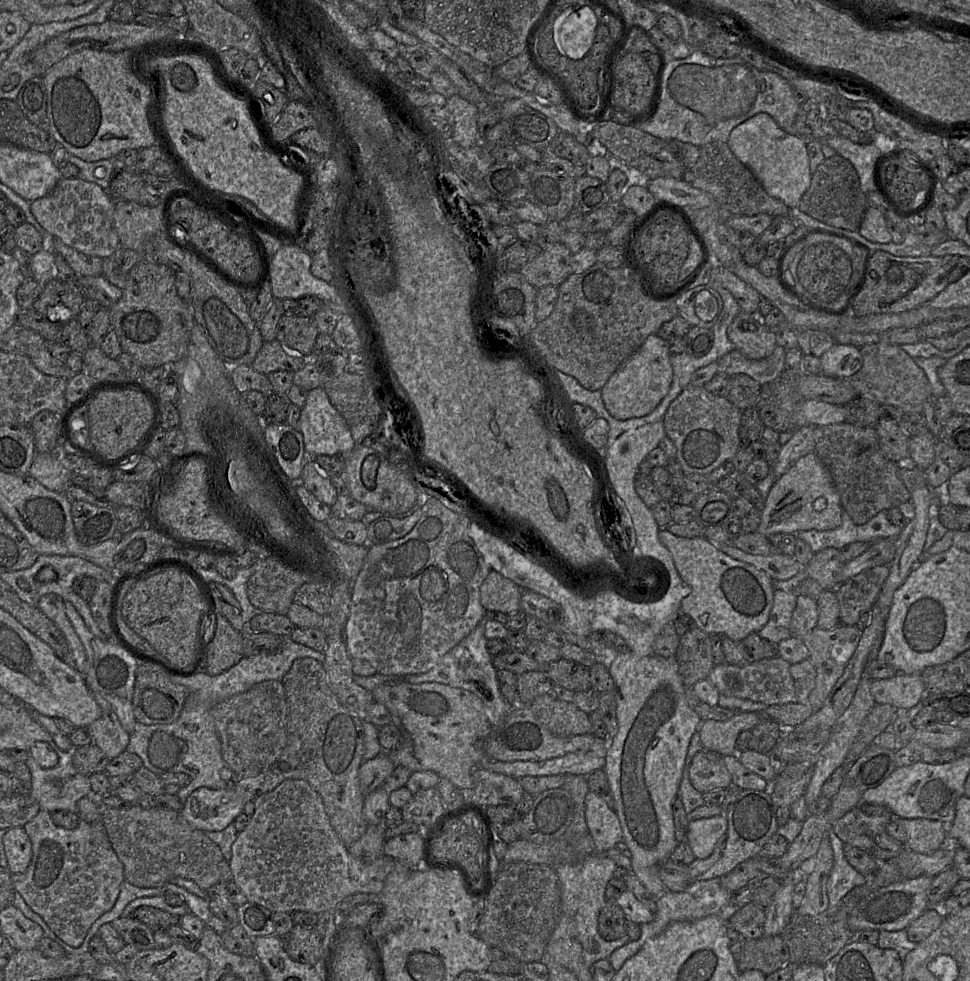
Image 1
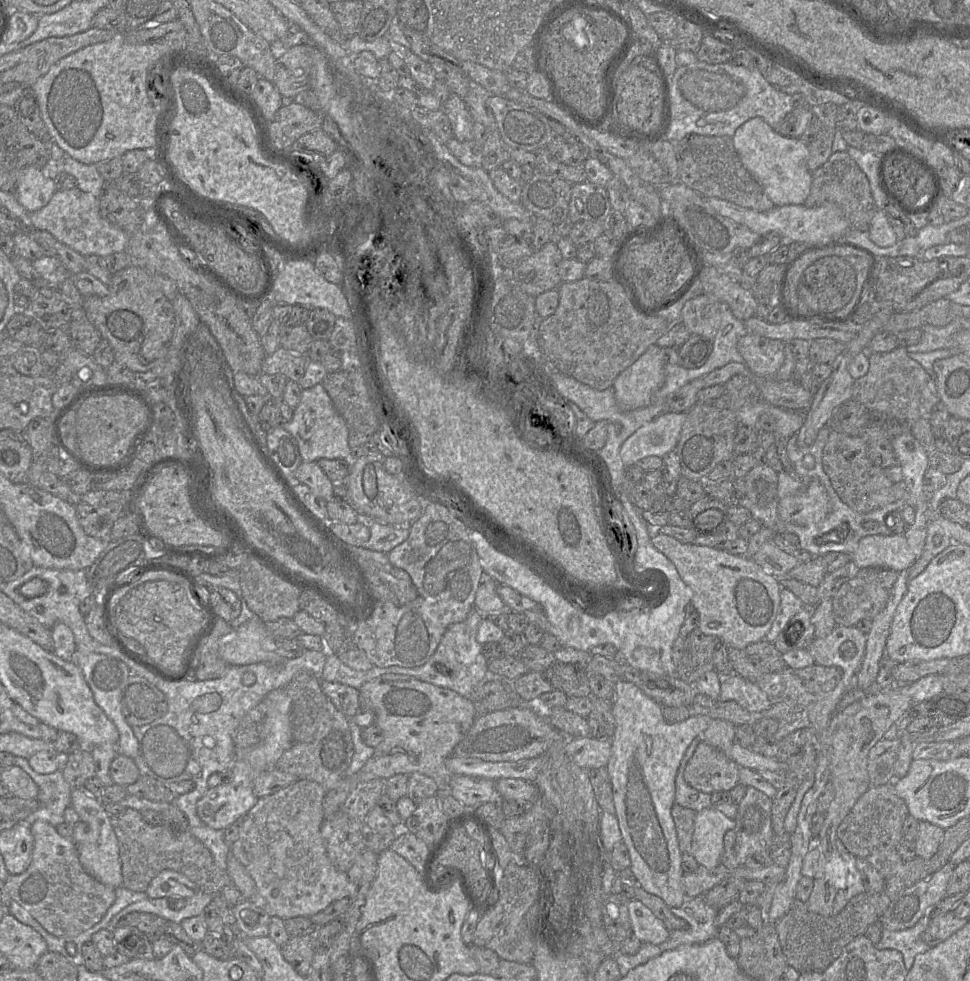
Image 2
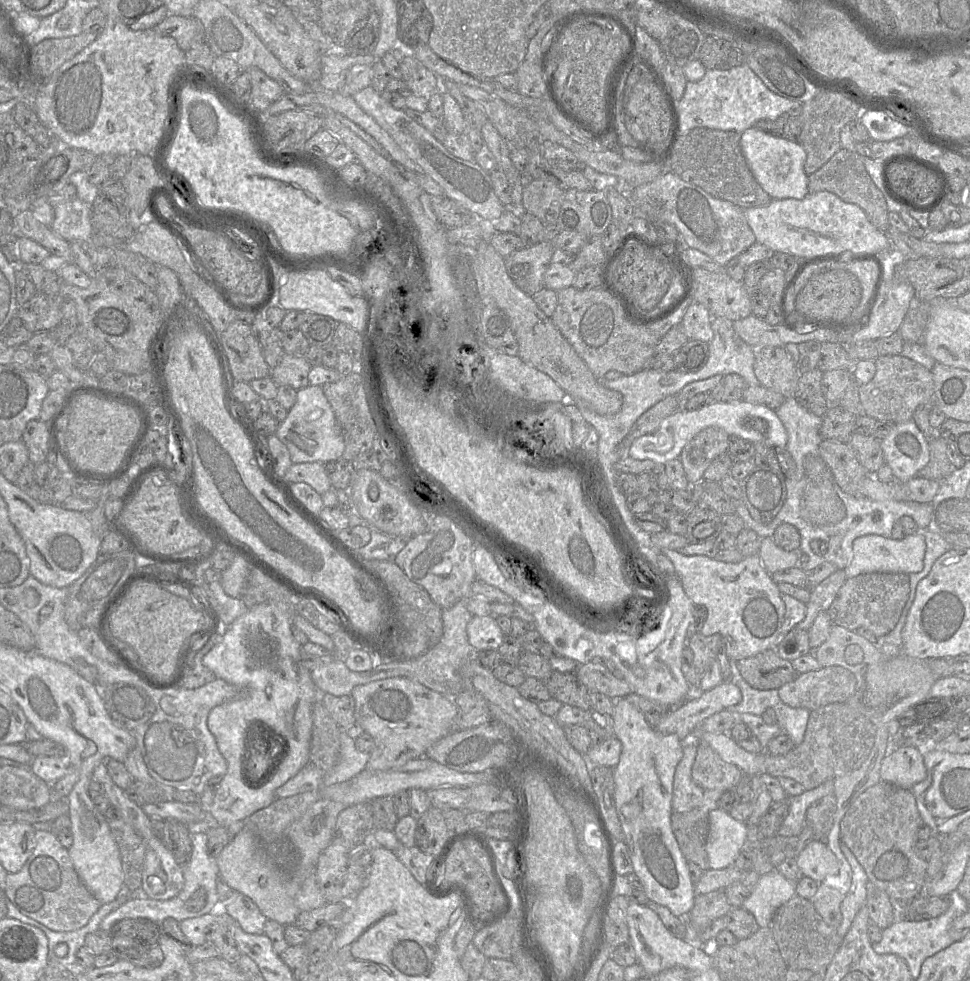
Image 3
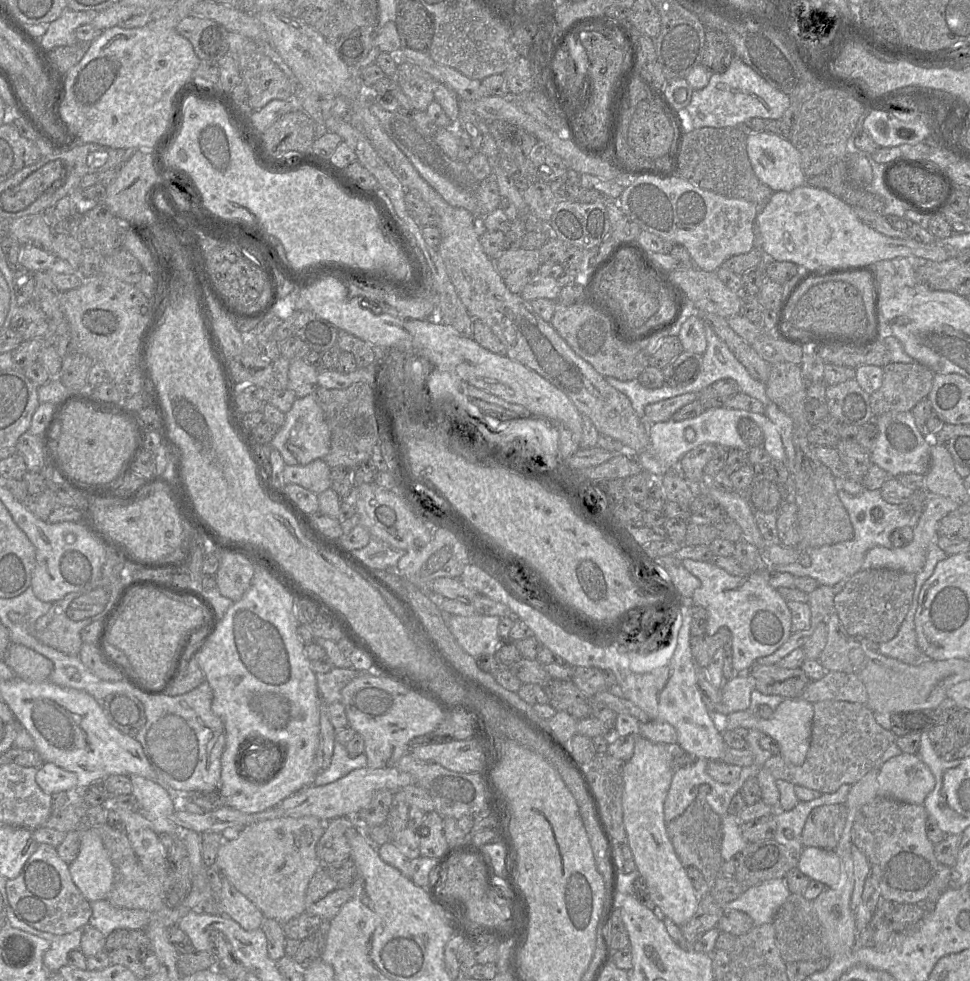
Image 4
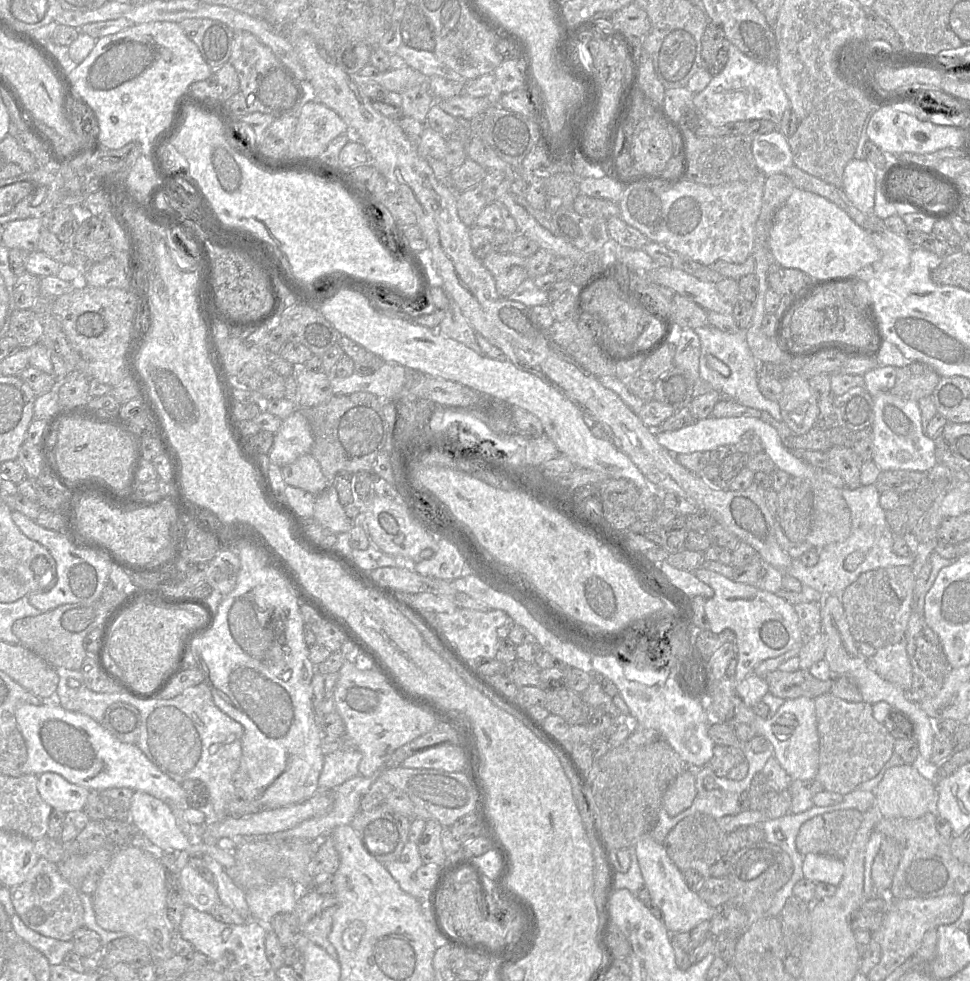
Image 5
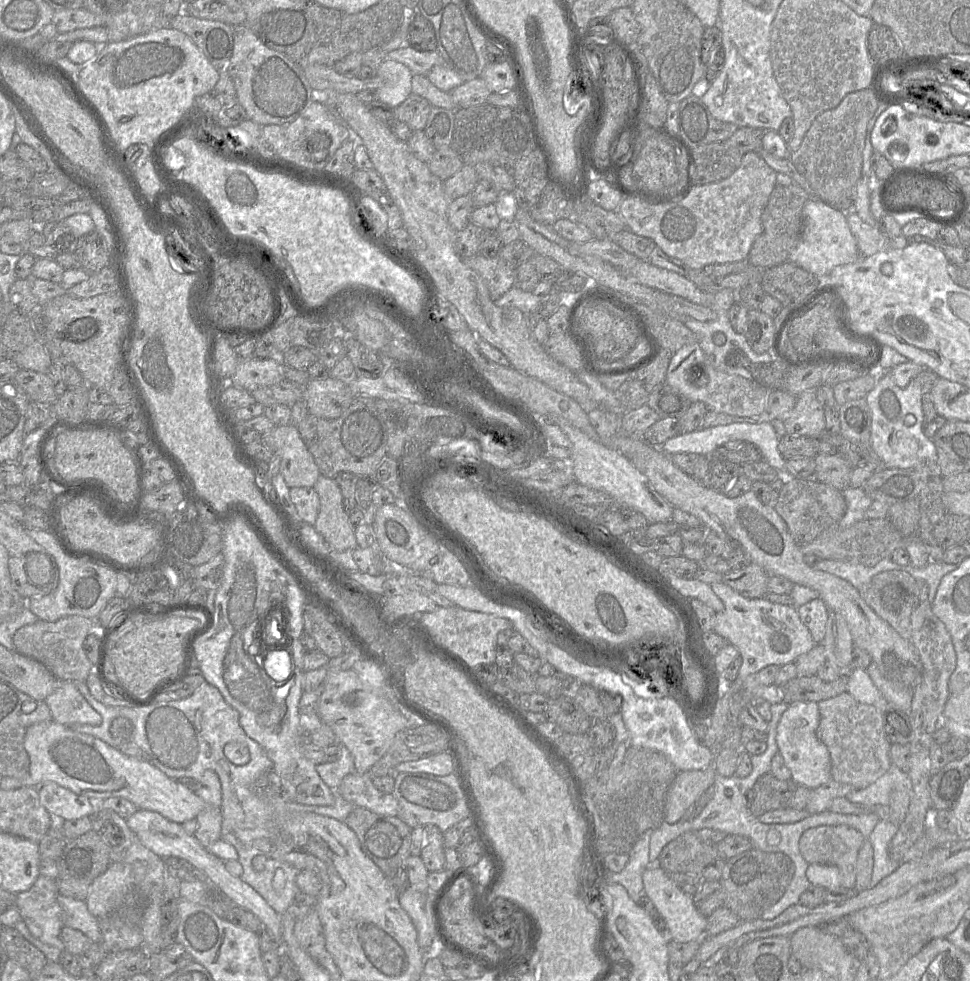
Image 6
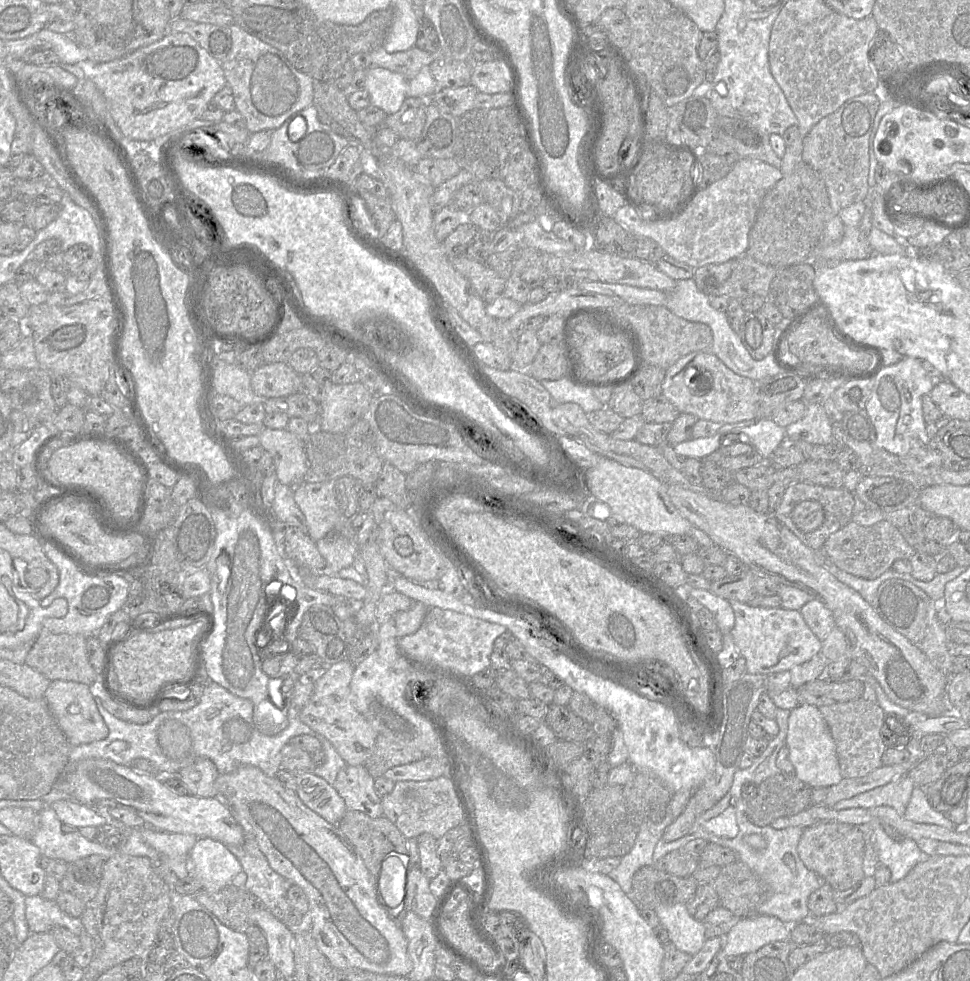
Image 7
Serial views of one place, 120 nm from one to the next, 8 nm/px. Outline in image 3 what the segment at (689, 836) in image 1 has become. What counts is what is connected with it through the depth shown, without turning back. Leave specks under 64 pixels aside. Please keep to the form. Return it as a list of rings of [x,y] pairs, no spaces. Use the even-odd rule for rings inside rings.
[[[717,808],[709,812],[709,834],[706,851],[711,869],[732,866],[747,845],[746,824]]]

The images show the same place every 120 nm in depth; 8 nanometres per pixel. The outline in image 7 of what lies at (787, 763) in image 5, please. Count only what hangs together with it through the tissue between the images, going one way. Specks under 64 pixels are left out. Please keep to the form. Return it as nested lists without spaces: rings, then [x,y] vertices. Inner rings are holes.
[[[801,703],[790,711],[786,746],[795,775],[812,788],[830,787],[842,779],[836,745],[829,727],[817,706]]]

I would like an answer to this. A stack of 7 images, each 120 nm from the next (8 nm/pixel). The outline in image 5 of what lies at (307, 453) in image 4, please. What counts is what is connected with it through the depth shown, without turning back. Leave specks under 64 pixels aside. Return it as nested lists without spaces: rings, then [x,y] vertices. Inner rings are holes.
[[[297,408],[282,420],[274,434],[274,442],[268,453],[269,463],[283,467],[298,457],[310,453],[313,435],[304,411]]]

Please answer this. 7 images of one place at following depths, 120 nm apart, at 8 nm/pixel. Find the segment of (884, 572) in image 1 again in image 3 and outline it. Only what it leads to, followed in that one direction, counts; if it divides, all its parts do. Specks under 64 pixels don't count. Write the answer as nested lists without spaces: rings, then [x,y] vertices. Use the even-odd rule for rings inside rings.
[[[866,573],[848,578],[837,593],[828,613],[833,624],[855,631],[865,628],[877,638],[897,625],[910,594],[910,577],[905,573]]]

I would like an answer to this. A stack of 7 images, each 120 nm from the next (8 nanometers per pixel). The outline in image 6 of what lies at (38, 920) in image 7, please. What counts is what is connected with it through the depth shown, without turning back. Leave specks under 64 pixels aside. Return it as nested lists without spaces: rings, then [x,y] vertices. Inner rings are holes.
[[[59,895],[58,902],[63,910],[63,923],[65,927],[81,931],[93,943],[100,943],[102,941],[100,920],[89,912],[86,901]]]

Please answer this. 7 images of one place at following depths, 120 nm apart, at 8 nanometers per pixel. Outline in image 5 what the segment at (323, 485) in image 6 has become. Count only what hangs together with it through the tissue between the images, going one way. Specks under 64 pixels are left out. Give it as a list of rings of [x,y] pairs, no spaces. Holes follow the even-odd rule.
[[[332,485],[316,496],[313,517],[336,535],[349,532],[352,528],[344,506],[339,501],[337,490]]]

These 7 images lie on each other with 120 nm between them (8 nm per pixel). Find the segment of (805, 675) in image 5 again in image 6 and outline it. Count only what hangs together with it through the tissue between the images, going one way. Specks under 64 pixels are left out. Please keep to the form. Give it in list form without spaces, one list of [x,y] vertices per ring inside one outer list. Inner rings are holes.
[[[848,672],[833,681],[823,681],[817,675],[796,676],[780,685],[783,701],[791,704],[796,701],[815,701],[829,699],[847,691]]]

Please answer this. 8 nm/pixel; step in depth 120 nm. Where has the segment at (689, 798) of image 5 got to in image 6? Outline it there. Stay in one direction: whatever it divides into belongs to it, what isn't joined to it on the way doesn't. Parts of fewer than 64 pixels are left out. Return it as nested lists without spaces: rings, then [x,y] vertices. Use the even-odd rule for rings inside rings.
[[[713,765],[705,769],[678,771],[668,792],[665,821],[678,822],[686,810],[714,783],[717,771]]]

